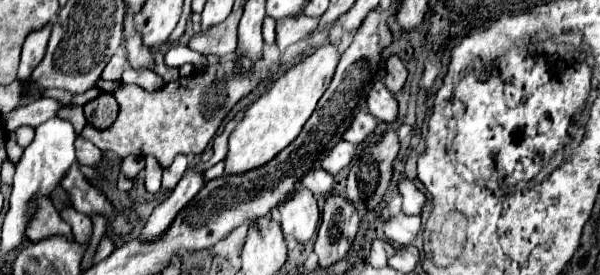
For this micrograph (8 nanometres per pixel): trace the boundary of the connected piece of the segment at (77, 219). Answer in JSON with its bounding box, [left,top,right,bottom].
[60,207,92,241]

